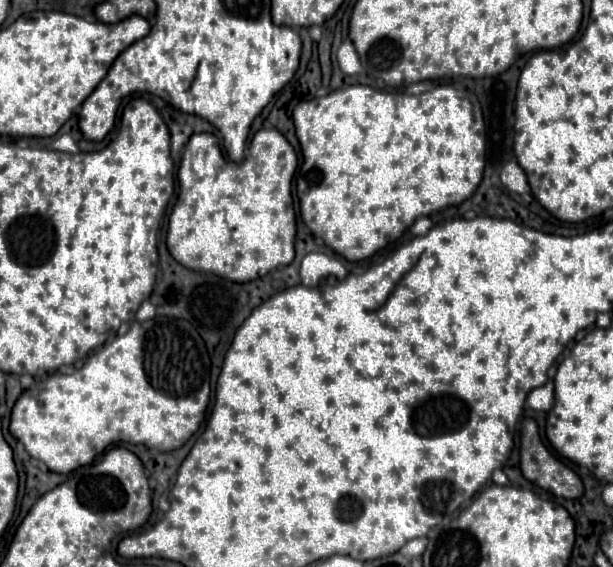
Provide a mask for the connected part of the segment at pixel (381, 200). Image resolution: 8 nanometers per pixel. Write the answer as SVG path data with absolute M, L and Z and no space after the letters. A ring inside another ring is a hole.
M426 81L412 84L405 88L404 91L385 91L370 88L370 86L346 86L340 90L330 92L324 98L314 98L308 102L300 102L294 108L294 126L296 126L296 136L300 140L300 148L302 148L302 156L304 156L304 164L300 168L300 174L296 178L296 186L298 186L298 198L300 198L300 216L304 220L304 224L312 230L314 236L322 238L330 248L334 248L340 256L344 256L350 262L358 262L364 258L374 256L378 250L382 250L384 246L388 246L390 242L396 242L408 226L414 224L416 218L420 216L430 216L432 212L438 212L446 206L456 206L462 204L466 198L470 198L484 174L484 164L486 164L486 132L484 120L480 116L474 114L474 105L468 97L450 84L439 84L436 86L434 82Z

